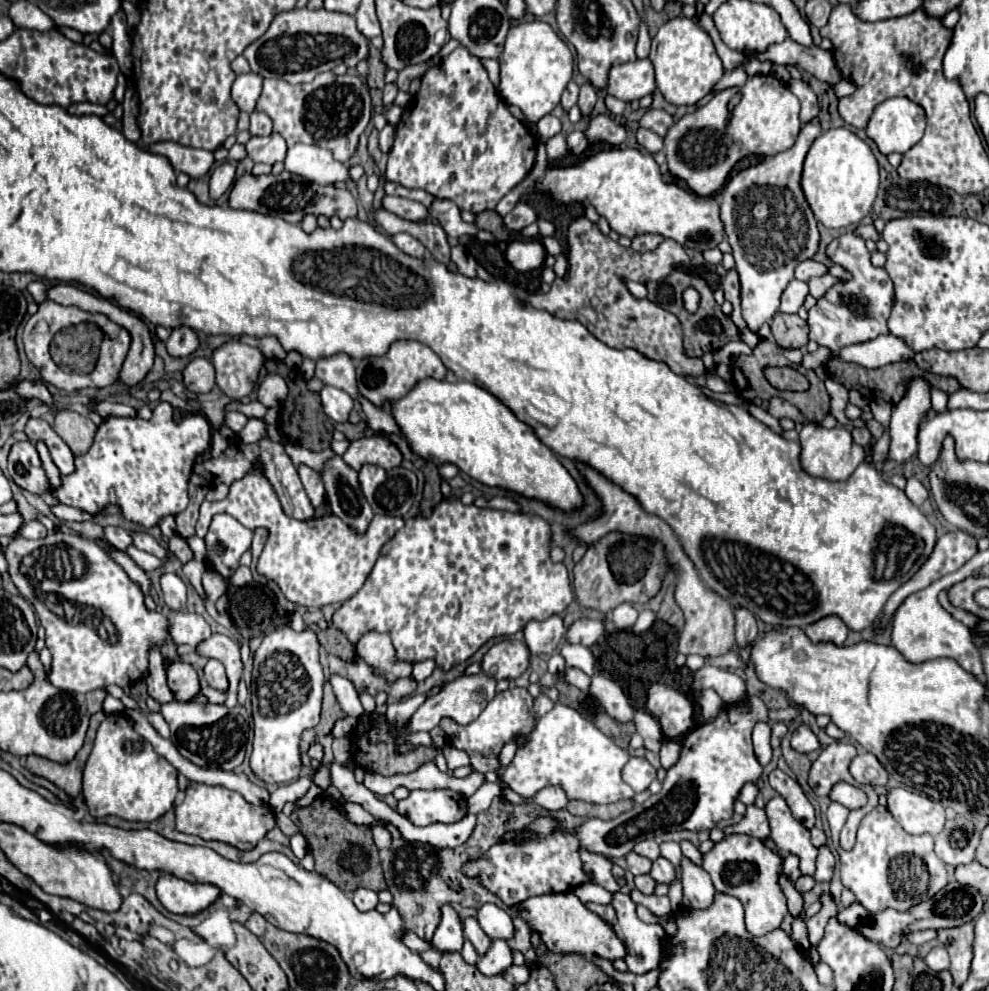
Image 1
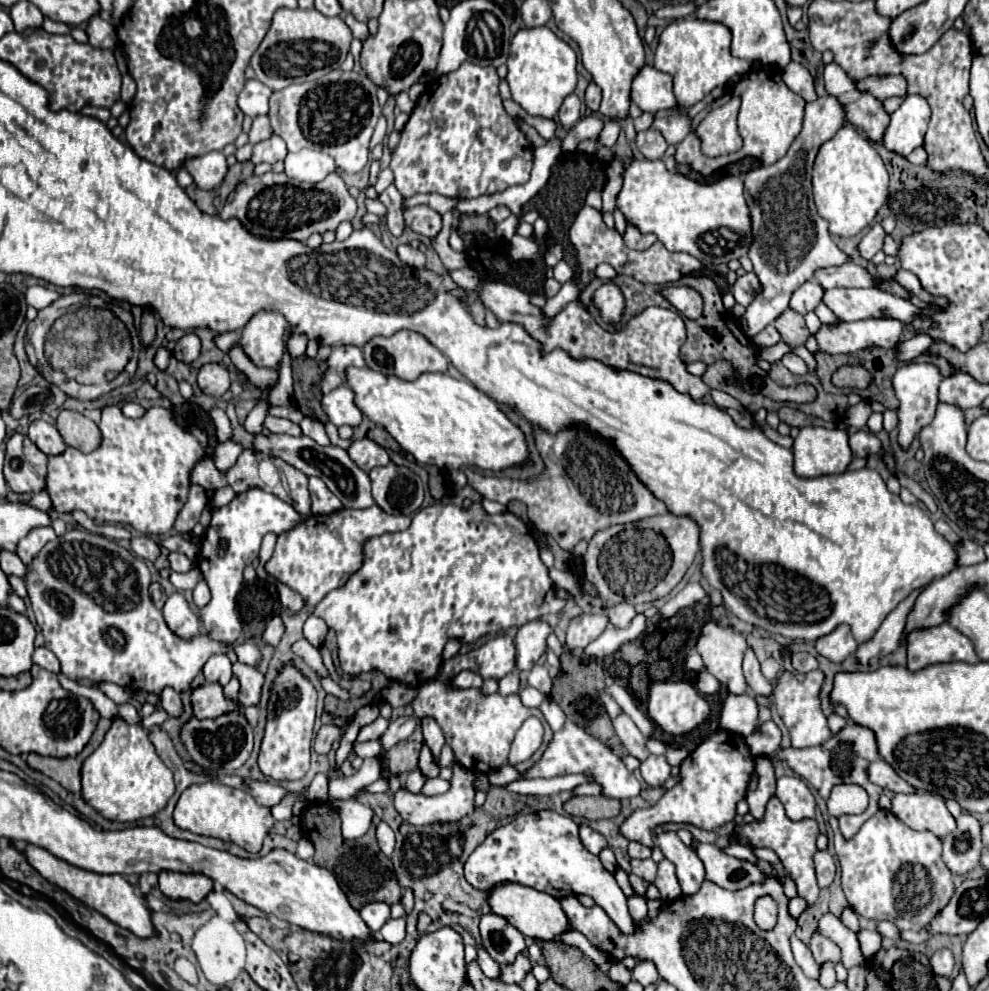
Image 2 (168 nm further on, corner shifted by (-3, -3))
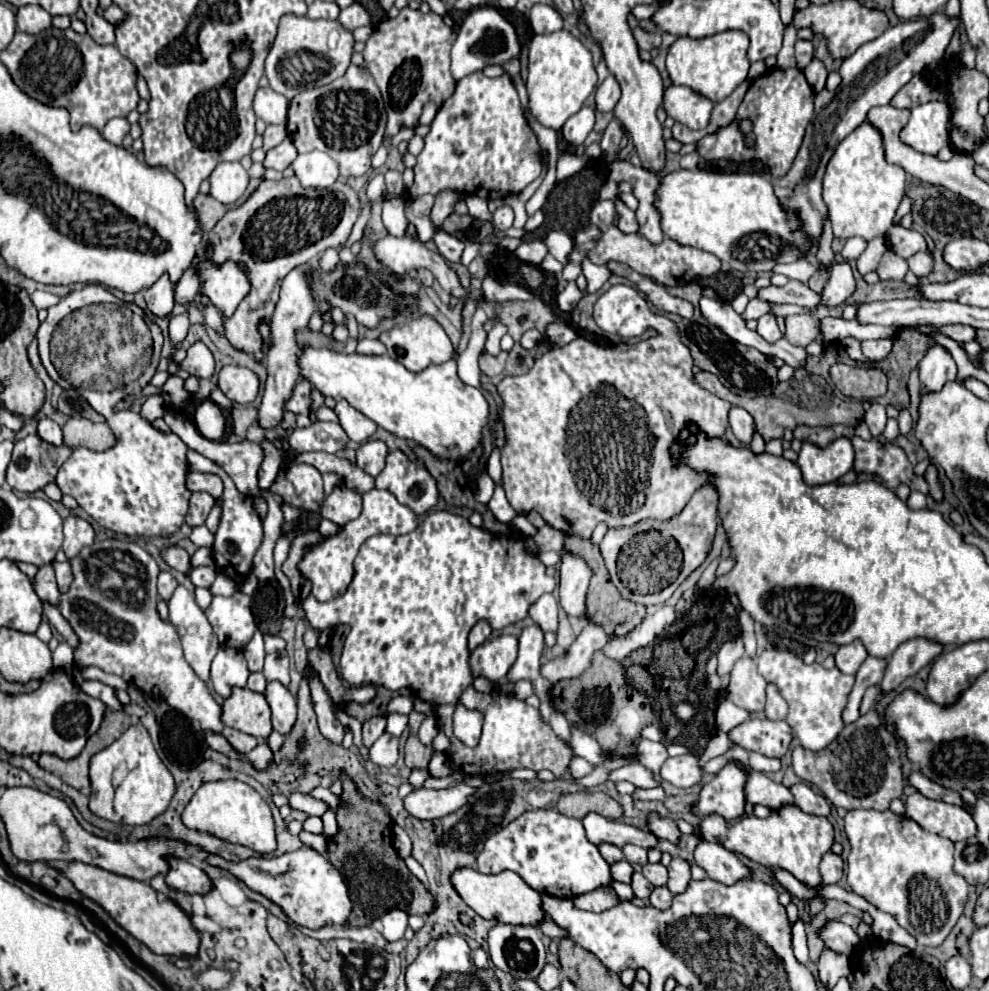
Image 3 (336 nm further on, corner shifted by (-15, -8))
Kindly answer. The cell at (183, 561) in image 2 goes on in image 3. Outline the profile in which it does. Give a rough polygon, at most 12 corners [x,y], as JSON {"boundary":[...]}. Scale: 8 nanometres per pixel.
{"boundary":[[196,567],[190,579],[196,587],[206,587],[216,579],[216,567]]}

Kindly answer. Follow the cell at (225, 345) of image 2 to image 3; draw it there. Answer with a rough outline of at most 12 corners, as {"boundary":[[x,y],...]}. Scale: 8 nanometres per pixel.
{"boundary":[[202,295],[200,303],[204,309],[204,321],[218,333],[222,315],[220,311],[210,303],[206,295]]}

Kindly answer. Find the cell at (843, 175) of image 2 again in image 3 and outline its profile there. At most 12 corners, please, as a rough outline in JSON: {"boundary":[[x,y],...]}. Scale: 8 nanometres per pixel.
{"boundary":[[864,121],[824,173],[834,237],[884,237],[906,171]]}

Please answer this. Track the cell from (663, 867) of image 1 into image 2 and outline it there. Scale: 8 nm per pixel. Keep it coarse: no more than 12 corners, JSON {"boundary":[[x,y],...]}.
{"boundary":[[658,864],[654,886],[666,904],[682,896],[674,864]]}

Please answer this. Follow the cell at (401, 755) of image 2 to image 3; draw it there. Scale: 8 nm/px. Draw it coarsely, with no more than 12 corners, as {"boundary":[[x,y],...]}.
{"boundary":[[410,735],[404,759],[410,769],[426,769],[432,749]]}

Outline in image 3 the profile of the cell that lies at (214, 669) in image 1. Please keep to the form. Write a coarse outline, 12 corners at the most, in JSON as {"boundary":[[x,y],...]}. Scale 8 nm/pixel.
{"boundary":[[220,647],[210,681],[226,699],[246,685],[250,671],[242,651]]}

